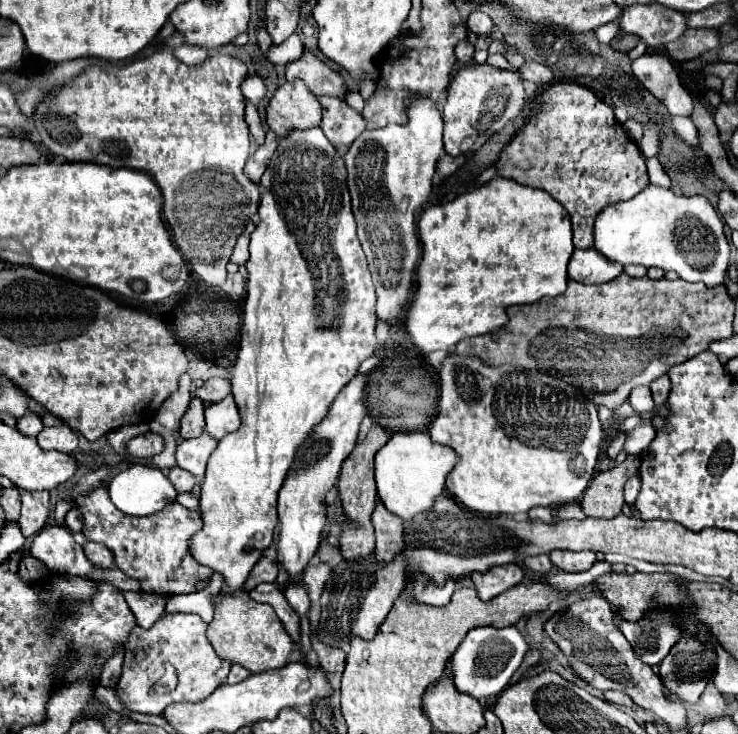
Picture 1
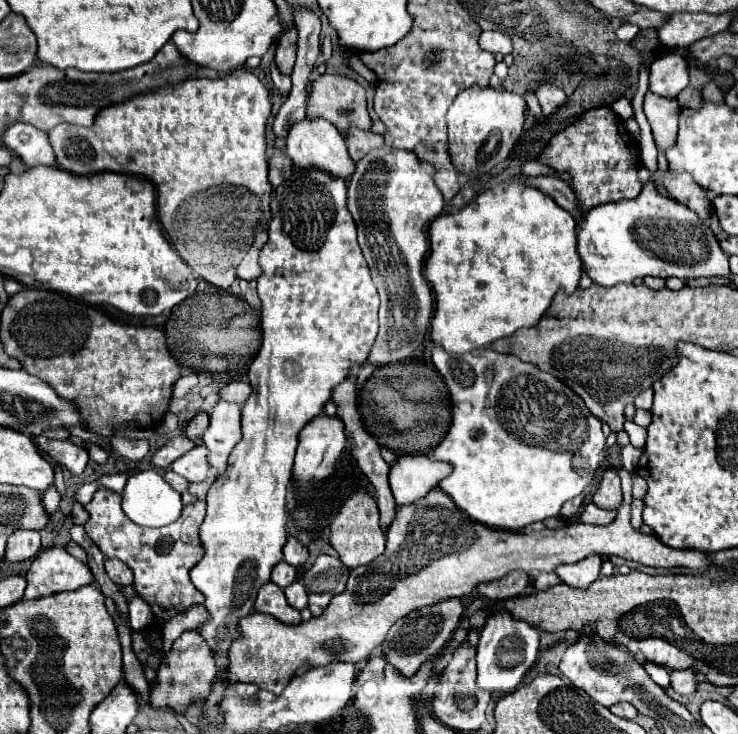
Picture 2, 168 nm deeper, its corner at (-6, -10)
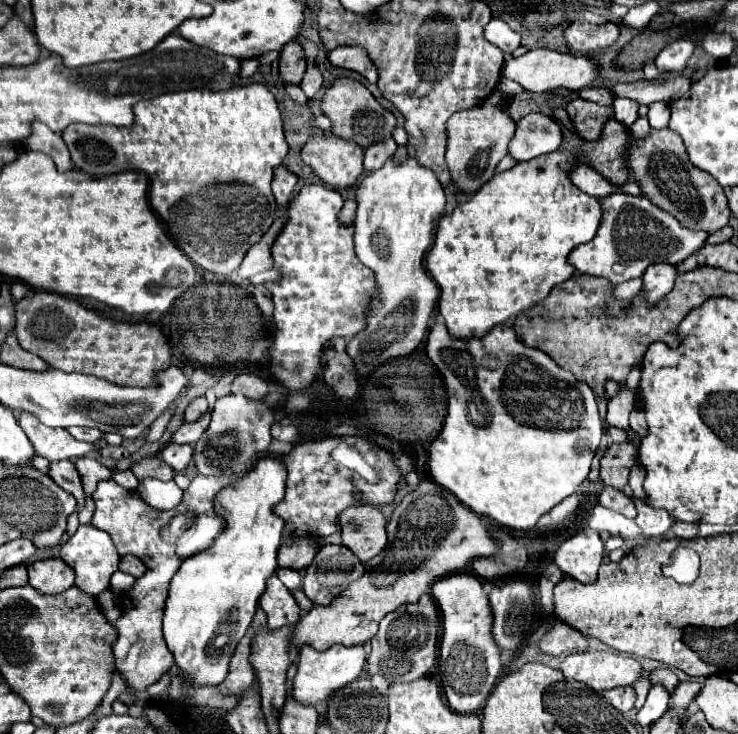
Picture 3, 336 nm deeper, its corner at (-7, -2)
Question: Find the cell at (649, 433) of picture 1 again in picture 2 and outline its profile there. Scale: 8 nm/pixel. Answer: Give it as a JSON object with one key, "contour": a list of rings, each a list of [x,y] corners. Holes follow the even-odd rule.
{"contour":[[[626,445],[624,449],[622,449],[622,467],[624,469],[628,469],[628,471],[634,471],[636,469],[636,463],[638,463],[638,459],[640,459],[640,451],[642,449],[636,449],[636,447],[632,447],[632,445]]]}

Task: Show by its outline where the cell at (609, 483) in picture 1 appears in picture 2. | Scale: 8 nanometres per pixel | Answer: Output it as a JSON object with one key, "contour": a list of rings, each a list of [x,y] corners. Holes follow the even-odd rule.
{"contour":[[[614,467],[604,471],[600,487],[598,487],[598,491],[594,493],[592,499],[594,499],[594,503],[598,507],[604,507],[604,509],[618,509],[620,507],[620,503],[622,503],[622,489],[620,489],[618,471]]]}

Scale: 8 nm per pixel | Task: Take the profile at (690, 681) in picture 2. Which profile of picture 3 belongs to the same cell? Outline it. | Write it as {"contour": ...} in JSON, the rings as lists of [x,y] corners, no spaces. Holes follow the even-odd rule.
{"contour":[[[657,669],[651,673],[651,683],[661,683],[667,687],[667,691],[671,691],[673,687],[677,687],[679,679],[671,669]]]}

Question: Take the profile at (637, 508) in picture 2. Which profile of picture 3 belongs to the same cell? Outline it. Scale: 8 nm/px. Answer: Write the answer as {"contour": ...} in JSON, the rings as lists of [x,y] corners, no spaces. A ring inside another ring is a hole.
{"contour":[[[633,497],[633,503],[637,507],[637,517],[635,517],[635,523],[641,527],[641,531],[647,535],[647,537],[659,537],[659,535],[665,535],[669,531],[669,527],[673,525],[673,521],[669,519],[669,515],[665,511],[659,511],[659,509],[653,509],[649,507],[647,503],[643,503],[641,499]]]}

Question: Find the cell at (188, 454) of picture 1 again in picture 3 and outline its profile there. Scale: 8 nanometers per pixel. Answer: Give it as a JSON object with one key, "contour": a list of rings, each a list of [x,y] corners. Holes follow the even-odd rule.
{"contour":[[[169,443],[161,451],[161,459],[167,461],[177,473],[181,473],[193,463],[193,445],[173,445],[173,443]]]}

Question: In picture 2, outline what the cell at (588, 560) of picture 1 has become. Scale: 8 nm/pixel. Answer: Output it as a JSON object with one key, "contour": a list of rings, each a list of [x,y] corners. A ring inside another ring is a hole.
{"contour":[[[594,553],[572,565],[558,565],[556,573],[562,579],[562,583],[586,589],[600,577],[600,567],[602,567],[602,557]]]}

